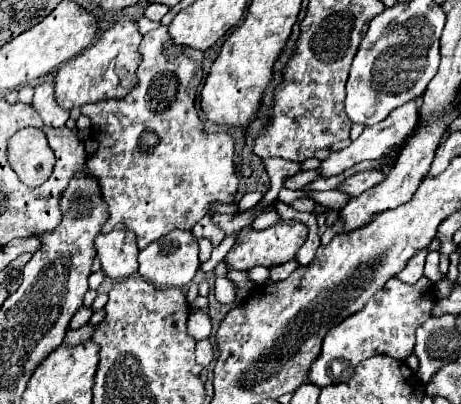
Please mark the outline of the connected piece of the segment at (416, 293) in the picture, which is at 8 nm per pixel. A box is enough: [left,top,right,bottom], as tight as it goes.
[308,276,436,388]

